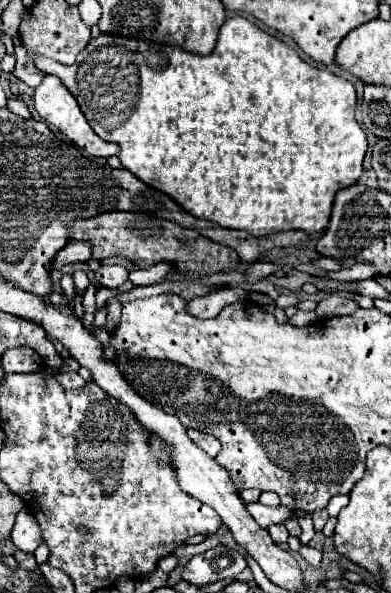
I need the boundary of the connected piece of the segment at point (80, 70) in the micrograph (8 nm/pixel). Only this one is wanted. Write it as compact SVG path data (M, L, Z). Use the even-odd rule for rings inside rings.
M241 16L225 20L225 24L221 26L221 32L219 32L217 46L215 46L213 54L209 54L209 56L189 54L177 46L165 46L165 44L155 44L155 42L145 42L145 40L131 40L131 38L101 34L99 38L91 40L87 44L87 48L83 48L83 52L79 52L75 64L71 64L71 66L59 64L57 60L51 60L45 56L37 56L35 66L45 74L55 74L61 78L61 82L77 98L91 128L103 130L101 138L105 142L119 144L117 156L129 172L139 176L139 180L147 182L147 186L171 196L183 210L191 212L195 218L215 222L223 228L247 230L253 236L269 236L269 234L287 232L287 230L303 230L307 234L317 234L321 230L327 230L327 226L329 226L335 194L341 188L353 186L363 172L363 158L367 152L367 136L355 120L355 106L357 106L355 86L345 78L339 78L325 70L309 66L307 62L303 62L297 56L297 52L293 48L289 48L281 40L269 36L267 32L263 32L261 28L257 28L247 18L241 18Z

